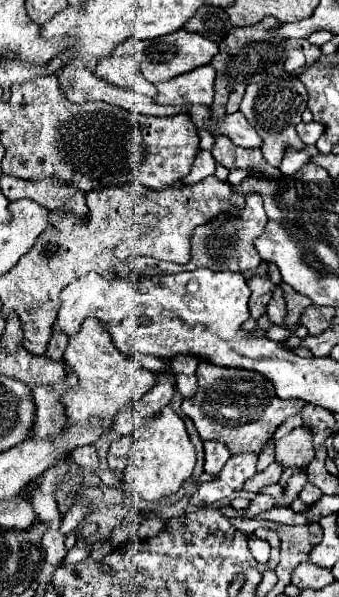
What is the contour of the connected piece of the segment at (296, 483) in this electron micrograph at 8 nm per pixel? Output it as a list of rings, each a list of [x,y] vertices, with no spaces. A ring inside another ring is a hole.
[[[306,469],[300,471],[300,473],[294,473],[290,479],[288,479],[288,487],[284,489],[284,501],[282,501],[282,507],[288,507],[302,491],[302,487],[308,483],[308,475],[306,475]]]

